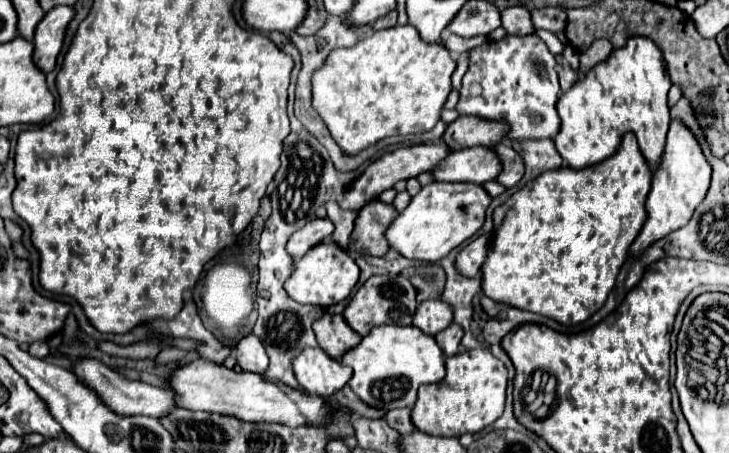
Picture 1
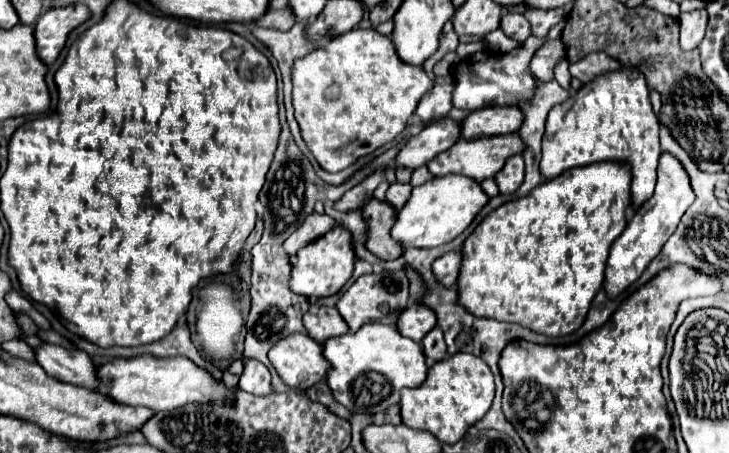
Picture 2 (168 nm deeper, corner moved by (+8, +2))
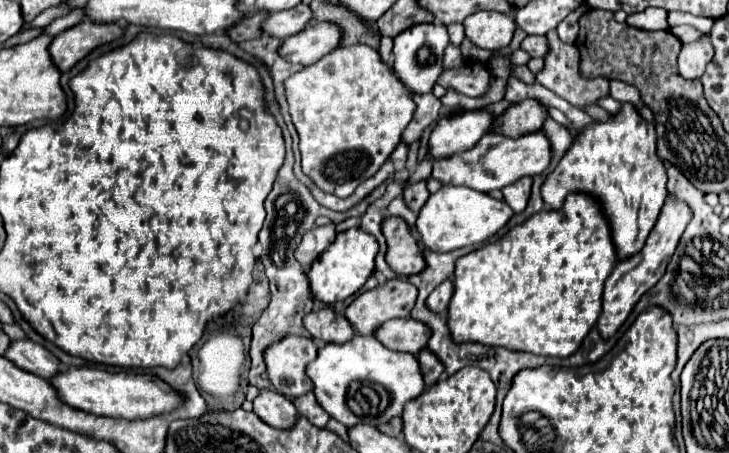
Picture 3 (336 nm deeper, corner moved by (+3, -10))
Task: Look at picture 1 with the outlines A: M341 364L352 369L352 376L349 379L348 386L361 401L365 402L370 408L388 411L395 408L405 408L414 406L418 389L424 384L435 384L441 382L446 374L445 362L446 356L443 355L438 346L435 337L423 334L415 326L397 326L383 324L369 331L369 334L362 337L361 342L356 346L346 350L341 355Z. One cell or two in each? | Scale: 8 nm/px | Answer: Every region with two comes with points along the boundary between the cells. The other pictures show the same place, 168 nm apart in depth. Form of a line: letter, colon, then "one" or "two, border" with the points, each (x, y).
A: one

